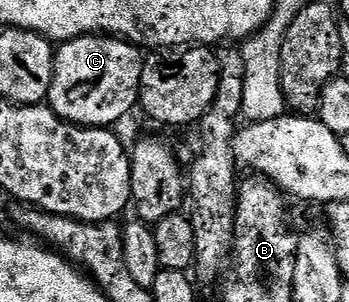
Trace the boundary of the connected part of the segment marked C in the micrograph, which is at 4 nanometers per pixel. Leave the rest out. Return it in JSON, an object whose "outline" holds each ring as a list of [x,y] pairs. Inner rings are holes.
{"outline":[[[89,34],[73,40],[63,41],[55,49],[53,62],[53,80],[46,85],[47,103],[70,124],[85,128],[108,128],[116,126],[120,119],[133,107],[137,107],[140,98],[140,83],[145,57],[140,56],[141,49],[127,38],[117,38],[112,34]]]}

